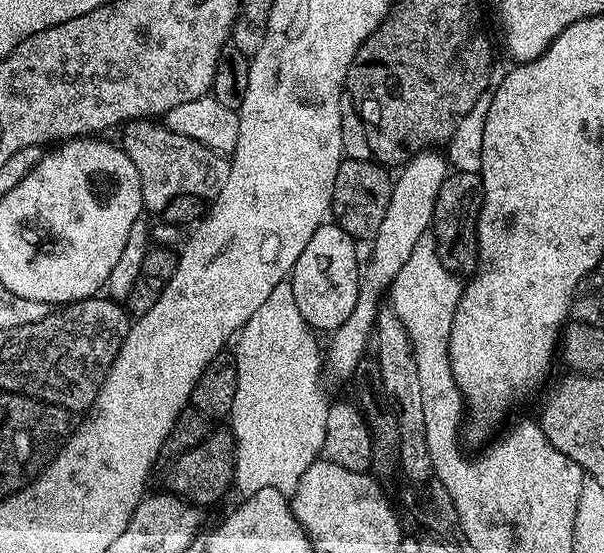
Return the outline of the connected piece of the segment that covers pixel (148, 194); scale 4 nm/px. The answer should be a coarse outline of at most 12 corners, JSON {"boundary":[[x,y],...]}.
{"boundary":[[131,121],[120,140],[140,173],[143,208],[218,195],[219,152],[177,129]]}

